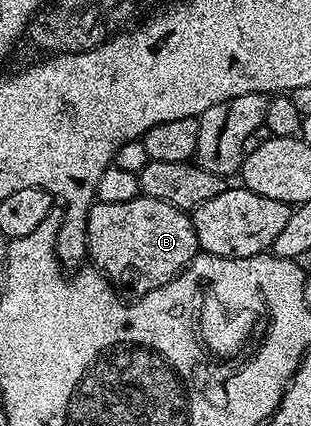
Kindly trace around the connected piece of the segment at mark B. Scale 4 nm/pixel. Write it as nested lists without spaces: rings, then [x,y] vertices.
[[[139,194],[137,199],[119,201],[117,205],[95,201],[88,213],[86,253],[89,262],[94,262],[91,264],[115,288],[131,291],[131,296],[146,295],[152,289],[168,285],[189,267],[199,251],[193,218],[179,207],[168,205],[168,201],[156,201]]]

